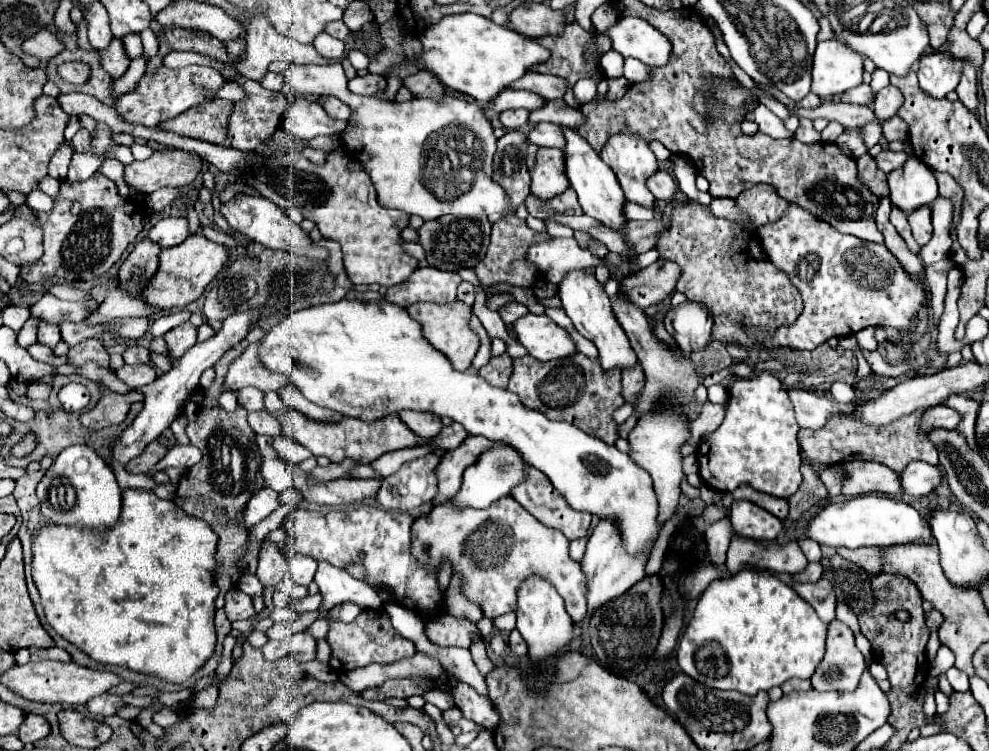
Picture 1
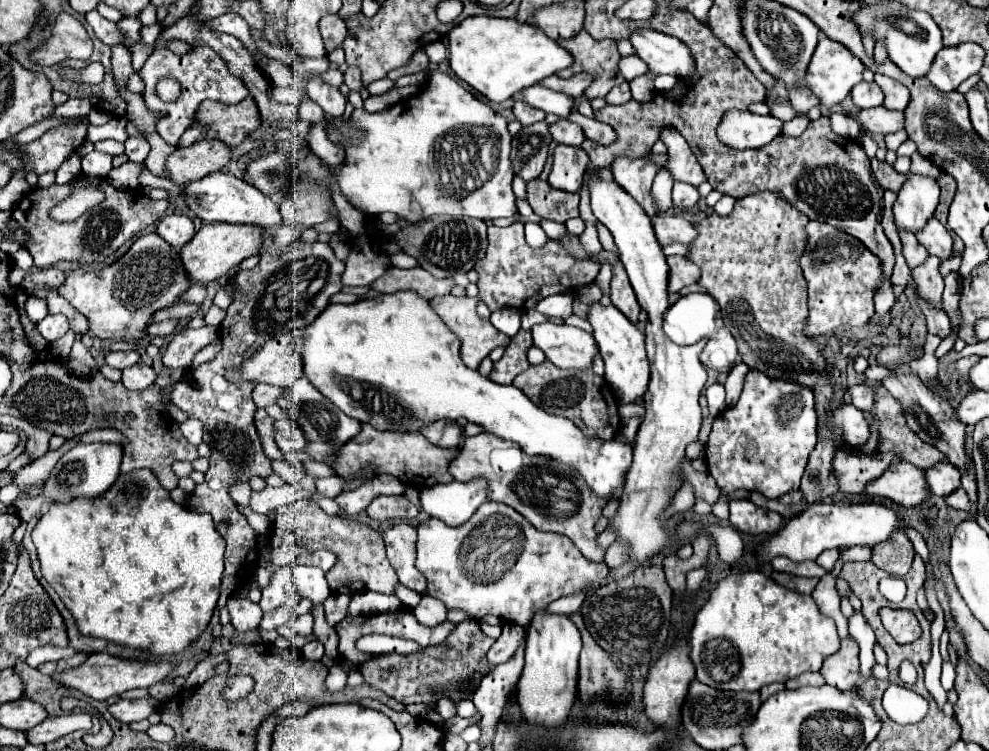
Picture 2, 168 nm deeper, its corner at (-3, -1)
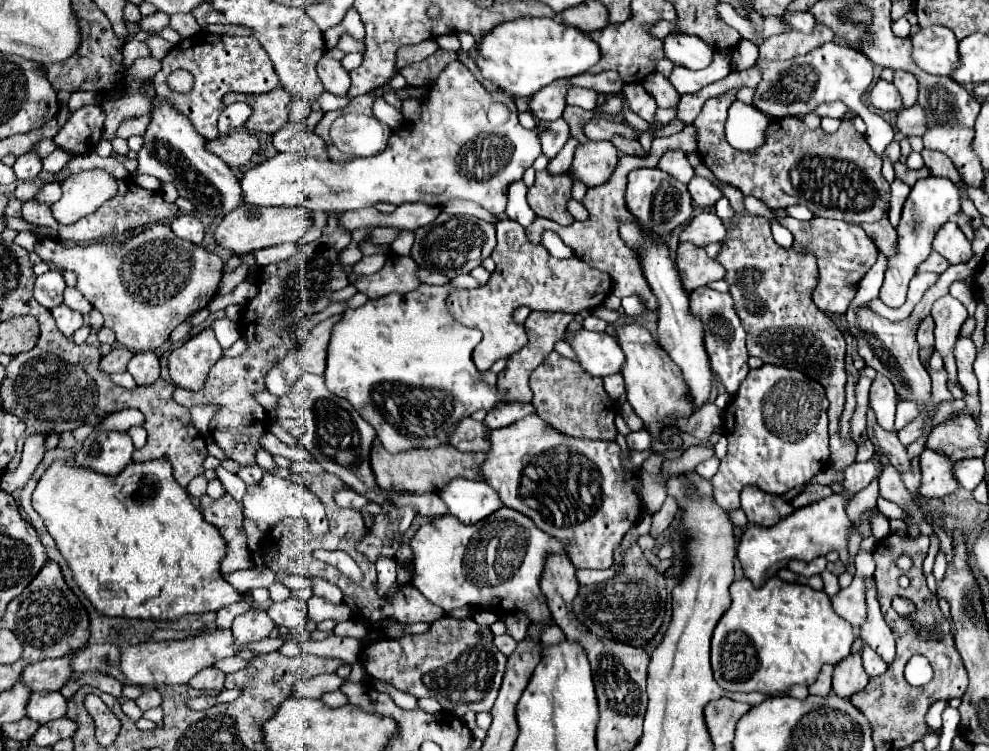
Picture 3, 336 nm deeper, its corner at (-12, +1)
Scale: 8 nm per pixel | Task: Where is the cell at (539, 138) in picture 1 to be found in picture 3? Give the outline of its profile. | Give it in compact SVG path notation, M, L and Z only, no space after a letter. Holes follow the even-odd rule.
M595 117L589 123L583 125L585 135L591 141L611 141L613 137L625 137L625 139L637 139L635 129L627 123L613 123L603 117Z

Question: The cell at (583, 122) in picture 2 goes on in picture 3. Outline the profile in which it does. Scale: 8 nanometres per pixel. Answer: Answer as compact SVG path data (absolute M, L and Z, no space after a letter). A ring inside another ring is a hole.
M617 137L617 139L613 139L613 145L625 155L633 155L633 157L647 157L649 155L649 151L645 151L639 141L627 141L623 137Z

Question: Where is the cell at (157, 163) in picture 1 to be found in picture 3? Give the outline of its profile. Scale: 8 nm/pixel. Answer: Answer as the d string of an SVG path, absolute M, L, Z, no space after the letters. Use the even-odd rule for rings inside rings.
M239 129L229 135L221 135L207 143L211 153L217 153L231 169L243 167L259 151L259 139L247 129Z

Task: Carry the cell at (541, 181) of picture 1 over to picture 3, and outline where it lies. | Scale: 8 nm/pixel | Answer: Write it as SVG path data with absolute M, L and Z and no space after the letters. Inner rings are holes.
M589 141L577 147L569 173L581 179L587 187L597 187L601 183L607 183L607 177L611 177L611 171L615 171L617 161L619 151L613 143Z

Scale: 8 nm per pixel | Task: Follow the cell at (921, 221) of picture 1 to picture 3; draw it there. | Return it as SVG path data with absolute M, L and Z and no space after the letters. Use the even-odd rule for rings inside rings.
M949 221L939 229L939 235L935 235L933 249L941 253L951 265L965 263L973 257L971 241L965 237L965 233L957 227L957 223Z

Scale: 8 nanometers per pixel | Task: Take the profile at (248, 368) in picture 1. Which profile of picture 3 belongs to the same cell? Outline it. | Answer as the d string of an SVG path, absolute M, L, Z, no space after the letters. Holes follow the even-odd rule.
M333 315L333 317L329 317L329 319L315 325L309 339L303 343L303 347L299 351L299 363L301 363L303 371L323 375L325 359L327 359L327 343L329 343L333 325L339 319L341 319L341 315Z

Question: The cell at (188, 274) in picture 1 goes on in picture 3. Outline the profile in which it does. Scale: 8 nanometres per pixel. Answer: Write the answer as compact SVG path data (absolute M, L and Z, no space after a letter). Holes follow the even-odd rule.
M243 203L223 217L221 225L215 231L215 243L217 247L231 253L247 255L263 247L299 241L307 227L311 227L311 211L303 211L303 207L255 207Z

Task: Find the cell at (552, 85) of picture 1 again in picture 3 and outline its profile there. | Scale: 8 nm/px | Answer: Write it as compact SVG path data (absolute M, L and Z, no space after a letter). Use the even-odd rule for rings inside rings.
M603 71L603 73L581 73L581 75L575 75L571 79L573 85L577 87L587 87L587 89L595 89L603 95L617 95L623 91L625 83L623 79L619 77L617 71Z

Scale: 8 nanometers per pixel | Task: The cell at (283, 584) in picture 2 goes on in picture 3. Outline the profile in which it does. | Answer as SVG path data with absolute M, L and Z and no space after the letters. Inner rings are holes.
M285 599L281 603L273 603L267 609L269 617L277 623L283 625L287 629L305 629L309 623L309 615L307 615L307 603L301 603L299 599Z

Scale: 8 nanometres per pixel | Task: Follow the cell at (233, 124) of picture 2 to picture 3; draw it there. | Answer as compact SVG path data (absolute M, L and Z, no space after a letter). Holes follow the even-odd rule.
M283 87L273 89L269 93L261 93L261 95L227 93L223 97L225 105L231 105L235 101L245 101L245 103L249 103L253 107L253 115L247 121L247 129L251 129L251 131L275 133L287 123L291 97Z

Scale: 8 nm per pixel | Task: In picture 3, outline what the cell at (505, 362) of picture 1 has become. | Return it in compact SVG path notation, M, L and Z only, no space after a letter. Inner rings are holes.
M531 311L531 315L525 321L525 329L529 335L529 343L515 355L511 355L507 359L507 367L497 375L497 385L503 391L503 399L507 401L523 401L529 403L531 401L531 389L529 389L529 375L533 369L537 369L543 359L553 351L555 343L563 339L563 333L567 329L567 325L573 321L573 315L569 313L549 313L549 311Z

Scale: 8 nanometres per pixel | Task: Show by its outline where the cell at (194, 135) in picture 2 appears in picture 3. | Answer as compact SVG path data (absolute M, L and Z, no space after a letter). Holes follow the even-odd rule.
M247 103L227 105L219 117L219 133L227 135L241 129L249 117L251 117L251 107Z

